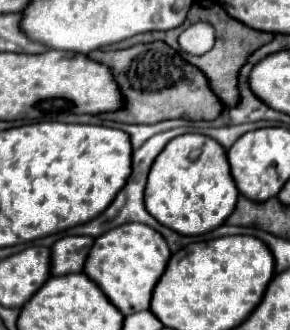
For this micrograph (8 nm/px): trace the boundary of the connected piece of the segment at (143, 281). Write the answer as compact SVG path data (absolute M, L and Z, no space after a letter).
M122 224L98 236L86 260L84 274L94 280L108 300L124 314L142 312L150 308L150 298L156 282L164 274L172 252L160 232L146 224Z

